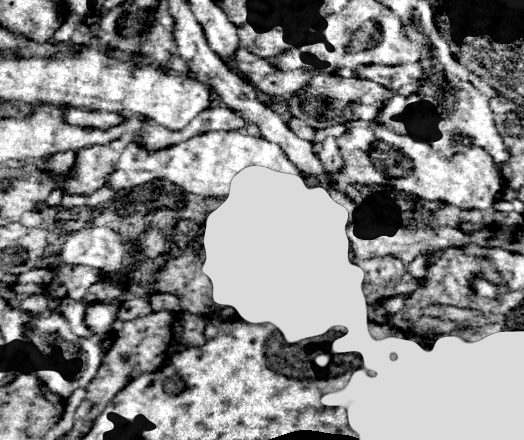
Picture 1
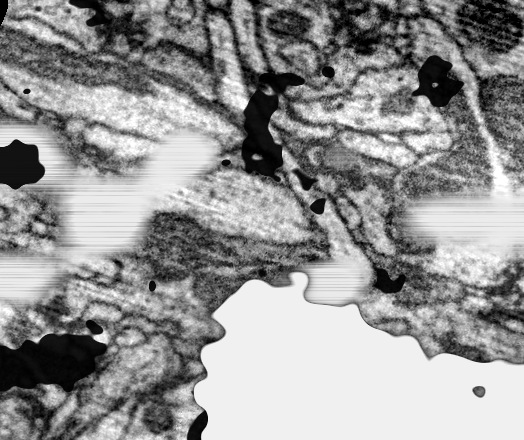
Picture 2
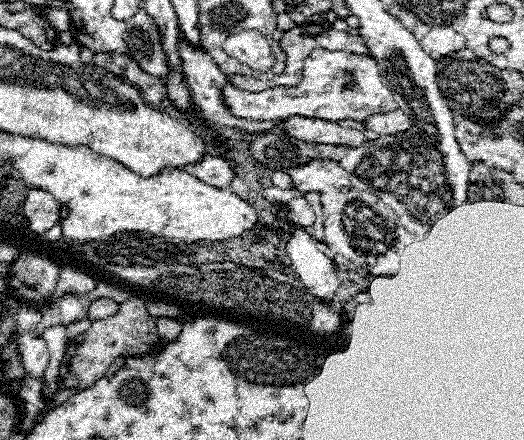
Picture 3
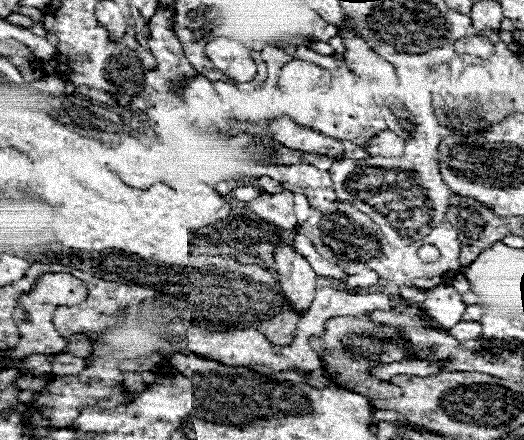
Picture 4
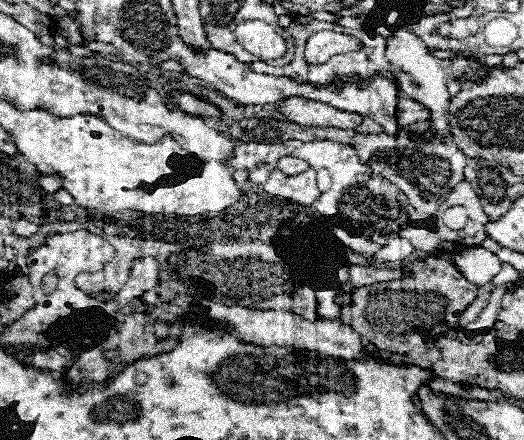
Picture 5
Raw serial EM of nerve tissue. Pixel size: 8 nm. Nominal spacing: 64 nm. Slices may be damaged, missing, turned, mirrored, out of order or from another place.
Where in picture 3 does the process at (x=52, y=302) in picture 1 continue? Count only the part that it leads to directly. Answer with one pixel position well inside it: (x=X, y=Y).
(x=56, y=336)

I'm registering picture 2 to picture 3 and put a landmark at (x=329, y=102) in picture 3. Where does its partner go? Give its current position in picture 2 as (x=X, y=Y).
(x=378, y=118)

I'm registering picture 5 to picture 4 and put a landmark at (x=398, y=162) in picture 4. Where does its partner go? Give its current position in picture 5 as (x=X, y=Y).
(x=415, y=129)

